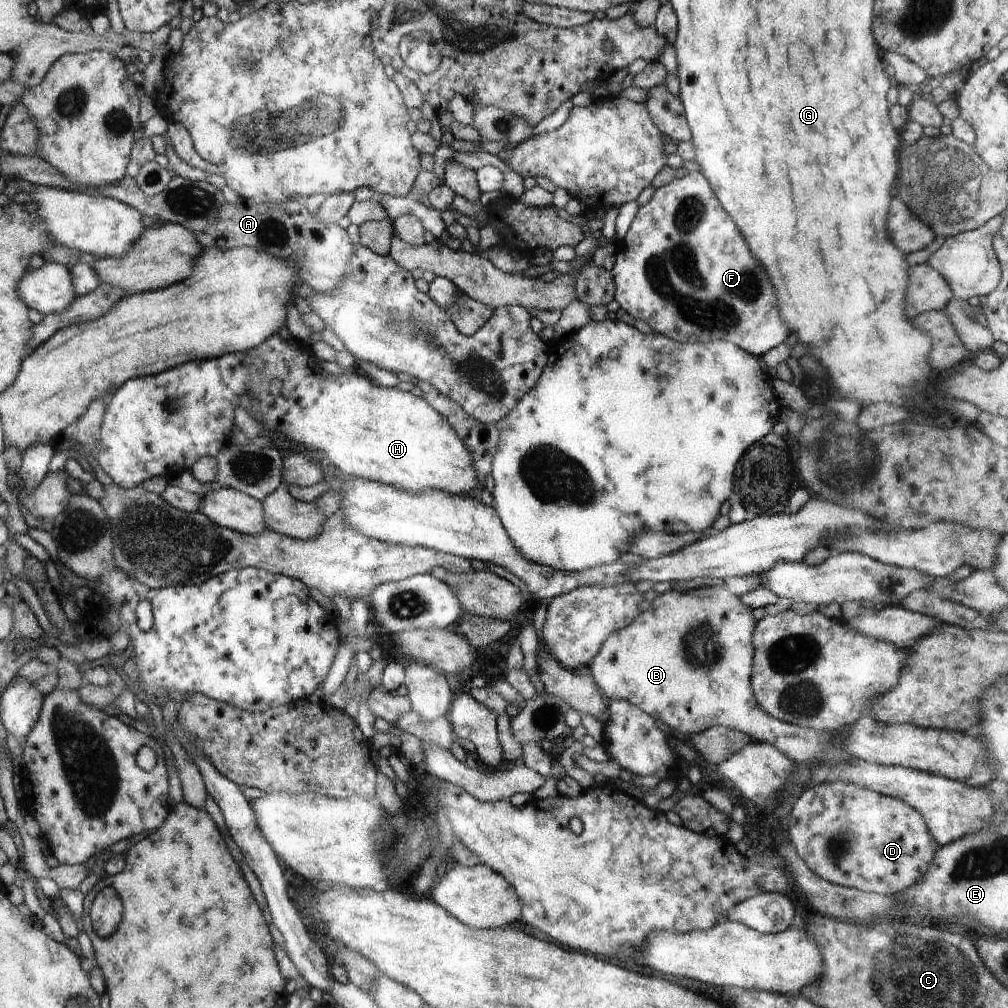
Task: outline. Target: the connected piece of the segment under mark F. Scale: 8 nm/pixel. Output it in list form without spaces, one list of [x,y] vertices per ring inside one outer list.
[[[690,171],[656,189],[650,202],[639,206],[619,246],[614,268],[610,270],[615,283],[613,300],[630,316],[643,320],[653,332],[678,342],[692,342],[696,338],[698,342],[728,341],[754,356],[762,356],[786,340],[788,328],[780,320],[766,270],[752,258],[744,238],[722,210],[700,171]]]

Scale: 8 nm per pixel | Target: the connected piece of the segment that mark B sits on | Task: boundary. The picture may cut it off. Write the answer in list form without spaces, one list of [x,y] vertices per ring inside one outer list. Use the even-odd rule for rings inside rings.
[[[718,585],[682,592],[669,590],[650,597],[652,602],[649,608],[640,612],[630,626],[608,636],[600,652],[588,665],[595,684],[608,700],[627,700],[656,722],[676,728],[681,737],[695,735],[718,725],[745,732],[758,743],[771,744],[794,762],[802,762],[811,768],[818,765],[840,767],[856,762],[843,745],[844,732],[831,733],[782,722],[759,707],[751,689],[754,654],[752,634],[757,621],[752,616],[752,609],[740,600],[740,596],[726,586]]]

